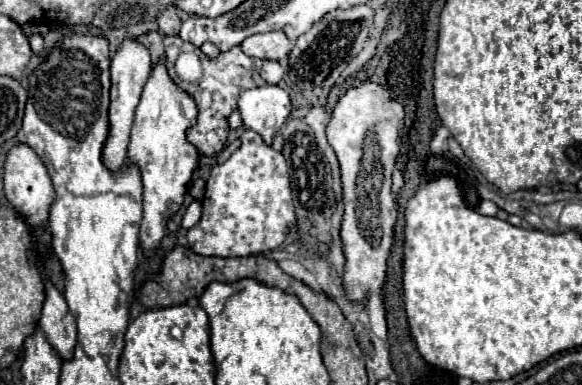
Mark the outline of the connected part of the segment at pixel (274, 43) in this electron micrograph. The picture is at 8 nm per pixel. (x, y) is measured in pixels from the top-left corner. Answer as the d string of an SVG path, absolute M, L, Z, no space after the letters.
M264 32L264 34L252 34L248 36L240 48L248 56L258 56L262 60L282 60L290 54L292 42L284 32Z

